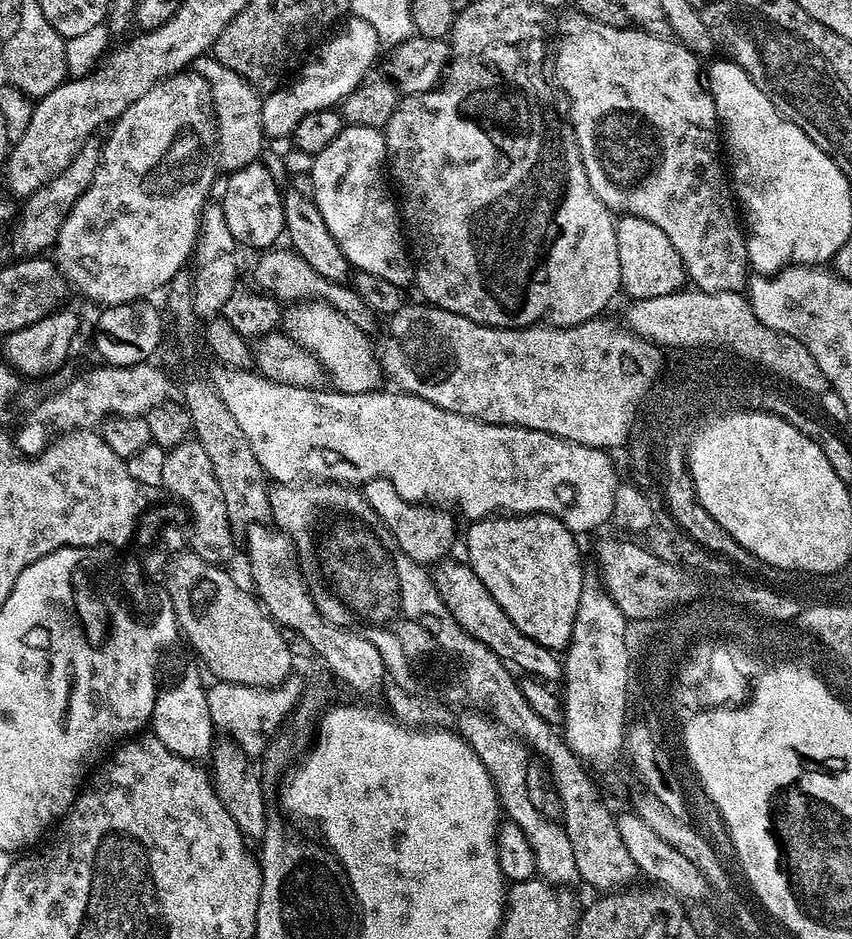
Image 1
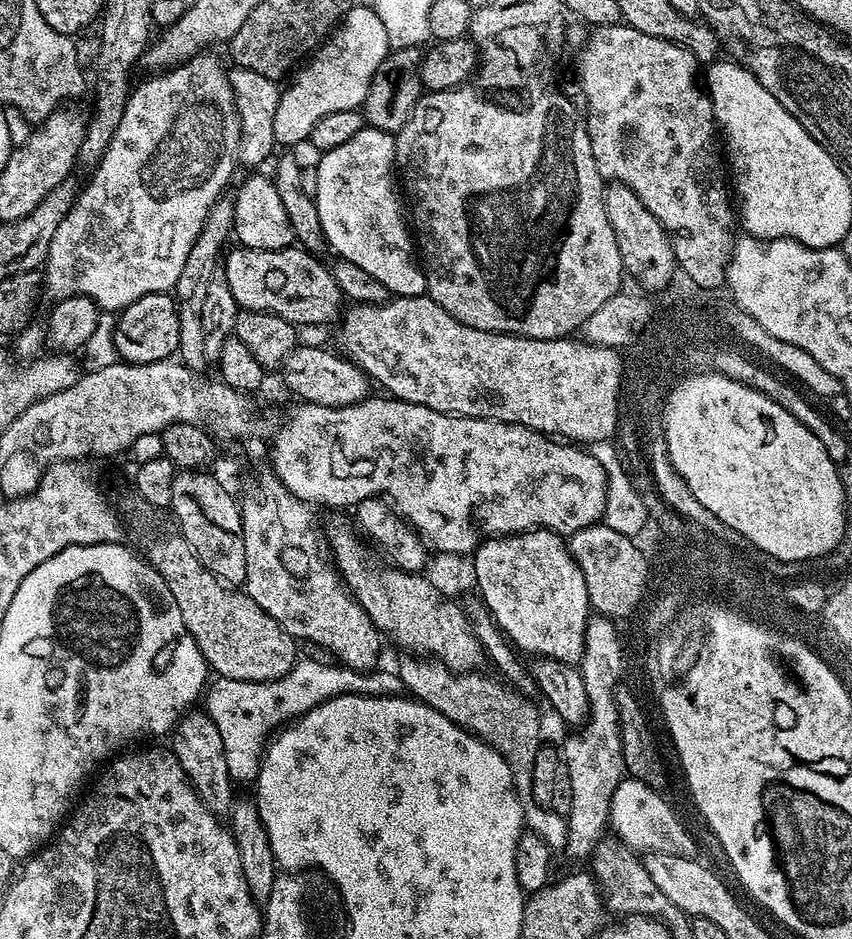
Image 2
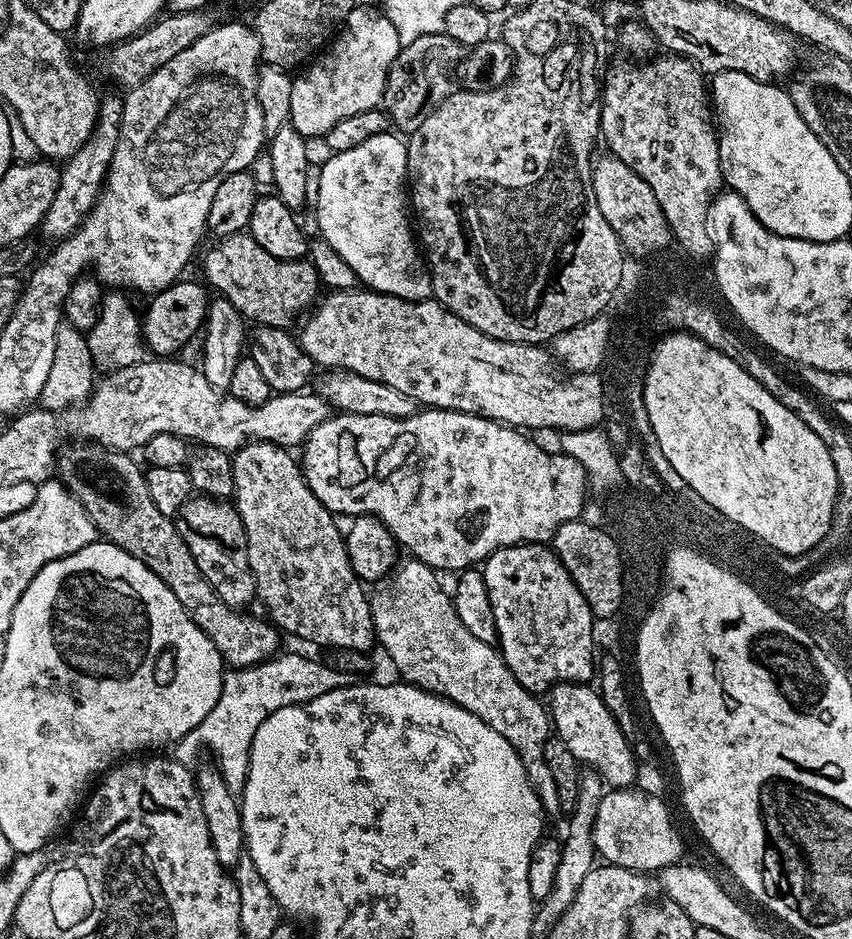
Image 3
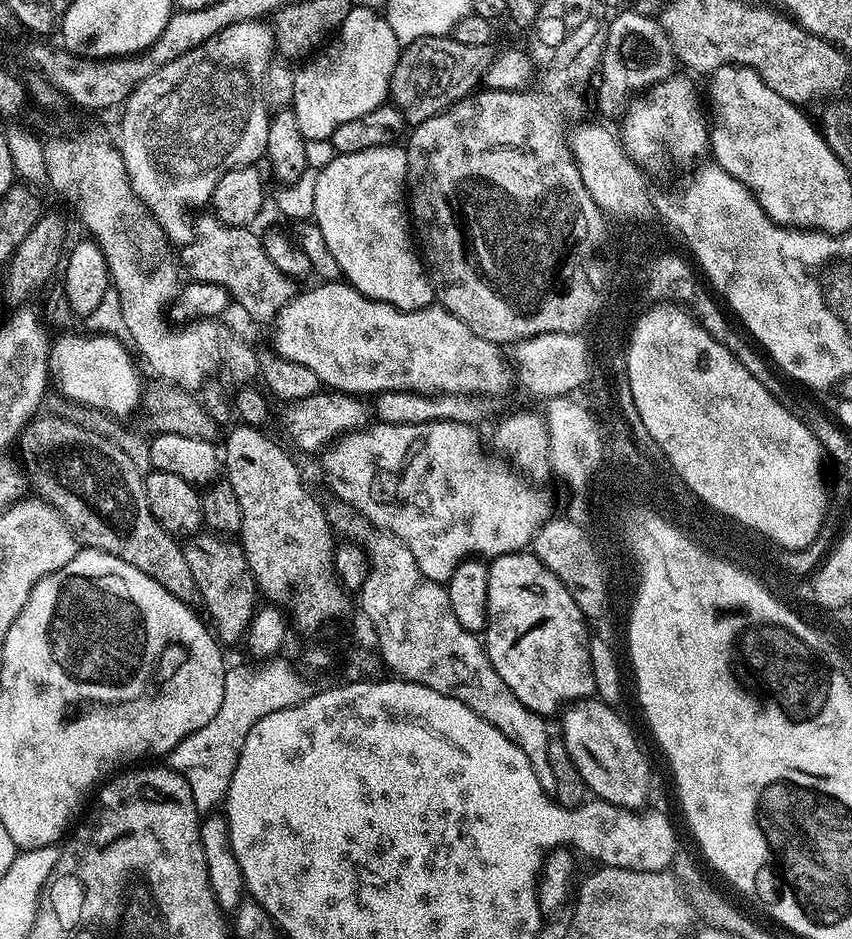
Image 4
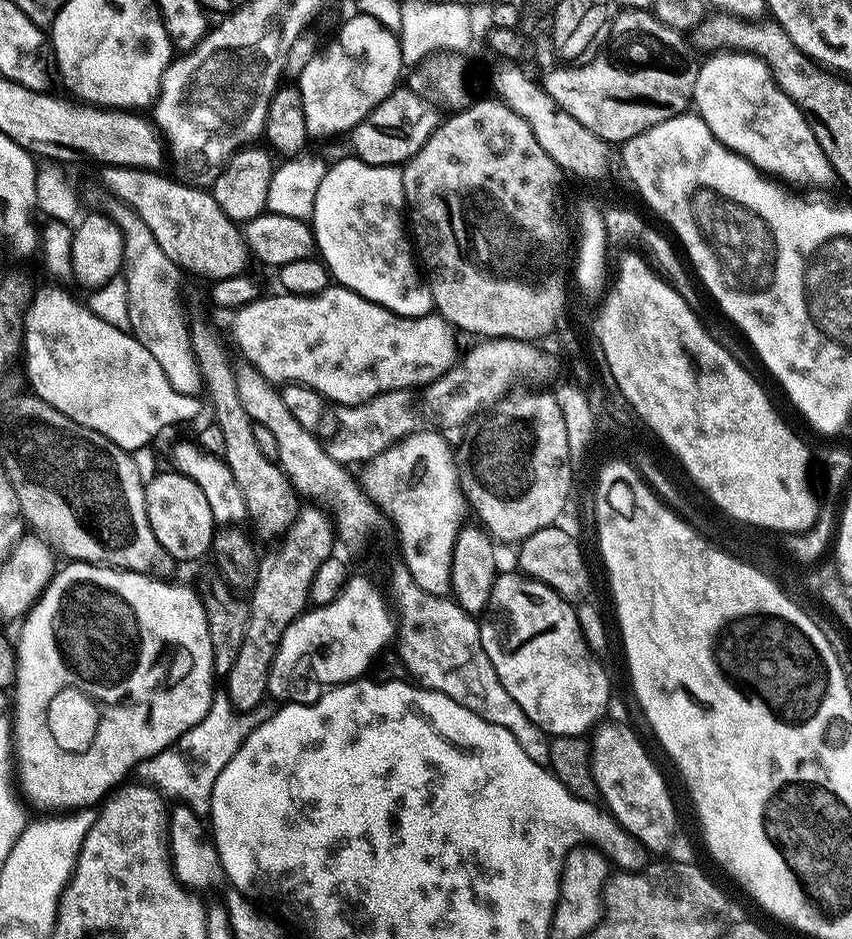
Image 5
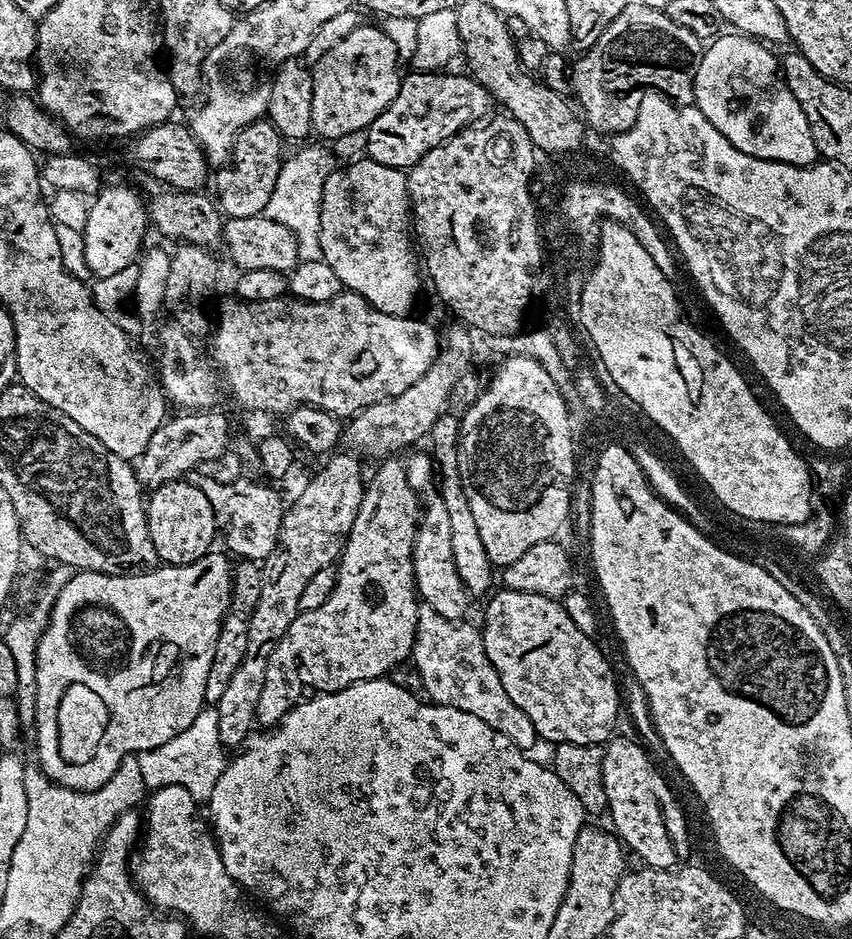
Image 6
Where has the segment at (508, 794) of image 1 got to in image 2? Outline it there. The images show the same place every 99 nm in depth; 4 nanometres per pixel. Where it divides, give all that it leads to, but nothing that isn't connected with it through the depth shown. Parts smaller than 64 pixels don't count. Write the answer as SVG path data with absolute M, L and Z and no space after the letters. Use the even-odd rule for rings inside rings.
M436 658L428 660L404 660L398 667L398 673L405 689L421 704L429 704L431 708L441 710L448 708L452 716L456 712L472 712L476 720L484 720L488 728L480 728L484 732L484 743L495 748L504 755L504 761L512 771L512 784L520 799L524 811L524 823L527 831L538 834L542 842L553 850L563 850L568 837L568 821L563 816L545 810L534 800L531 793L531 774L534 772L536 751L542 745L540 739L540 716L536 713L533 701L520 695L511 687L505 686L499 679L491 680L483 676L483 671L477 670L467 674L457 674L448 665ZM412 691L412 692L411 692Z

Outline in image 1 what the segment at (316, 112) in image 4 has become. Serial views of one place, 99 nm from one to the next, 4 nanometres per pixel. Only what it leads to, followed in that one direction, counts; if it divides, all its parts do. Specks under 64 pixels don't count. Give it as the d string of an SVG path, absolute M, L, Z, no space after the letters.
M355 18L349 19L344 26L304 69L301 67L287 83L263 97L260 113L265 137L272 139L273 136L276 140L283 136L284 139L291 137L292 131L296 129L298 122L302 122L302 118L306 118L306 114L314 110L336 108L373 71L372 63L382 51L378 34L374 34L374 26L370 26L370 22Z

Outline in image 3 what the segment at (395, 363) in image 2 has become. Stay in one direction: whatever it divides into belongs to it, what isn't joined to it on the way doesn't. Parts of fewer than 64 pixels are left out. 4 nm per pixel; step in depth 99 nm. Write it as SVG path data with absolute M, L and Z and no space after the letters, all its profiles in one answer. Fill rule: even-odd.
M332 290L327 293L328 297L321 299L315 305L312 317L304 324L304 329L298 332L300 348L306 355L311 356L313 361L324 370L343 370L353 372L362 378L374 378L374 382L382 382L386 386L394 386L394 390L402 390L402 394L408 395L417 405L427 406L430 408L446 408L450 412L470 412L477 416L483 416L485 420L495 420L502 424L507 424L517 430L532 430L528 428L560 428L561 433L574 432L578 429L587 429L590 422L584 417L584 411L596 411L597 414L603 413L604 406L592 397L597 394L597 382L595 379L585 377L580 374L572 374L569 380L563 380L562 377L556 376L552 369L553 357L547 352L544 353L543 347L535 344L515 344L514 342L505 342L498 338L490 338L482 334L482 330L474 330L462 318L458 318L450 310L446 310L442 305L436 303L432 298L420 298L413 302L411 299L402 299L397 296L385 296L383 294L364 294L368 296L356 296L357 294L339 294ZM325 298L325 300L324 300ZM324 300L324 301L323 301ZM316 312L316 313L315 313ZM321 364L321 365L320 365ZM583 396L589 396L588 401L580 400ZM580 400L580 401L576 401Z

